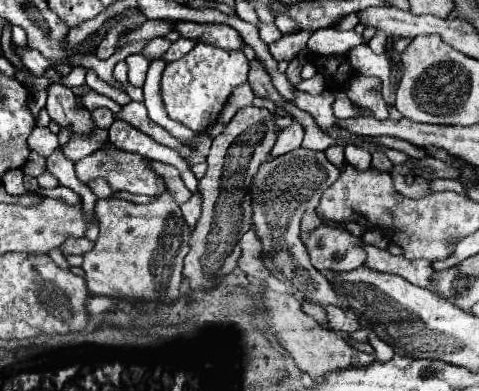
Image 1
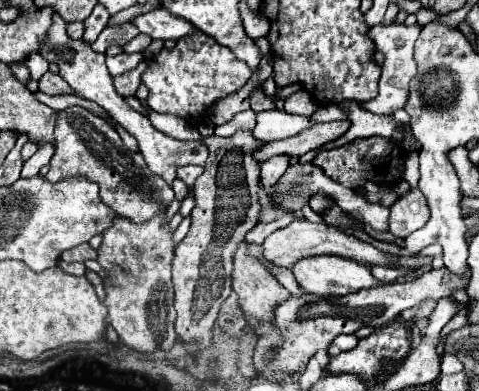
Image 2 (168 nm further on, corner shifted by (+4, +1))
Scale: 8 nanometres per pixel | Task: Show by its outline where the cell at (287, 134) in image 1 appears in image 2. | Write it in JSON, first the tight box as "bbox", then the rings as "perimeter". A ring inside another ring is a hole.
{"bbox":[260,155,290,195],"perimeter":[[[276,155],[276,157],[272,157],[272,159],[262,163],[260,177],[262,177],[262,185],[264,185],[266,195],[272,193],[272,185],[282,177],[282,173],[286,171],[288,165],[290,165],[290,157],[288,155]]]}

